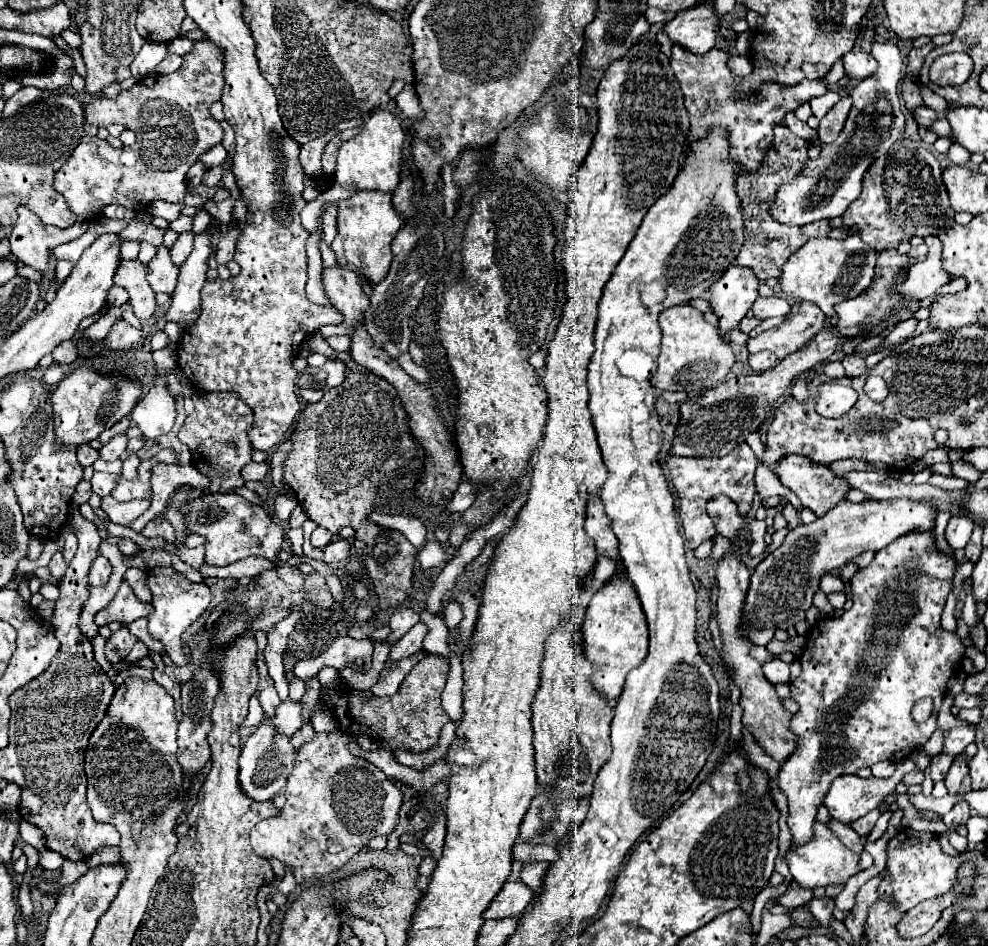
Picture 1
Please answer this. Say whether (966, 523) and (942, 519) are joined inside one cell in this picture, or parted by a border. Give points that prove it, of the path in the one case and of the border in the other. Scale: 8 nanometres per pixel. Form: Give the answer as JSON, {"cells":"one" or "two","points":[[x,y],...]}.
{"cells":"two","points":[[951,551],[950,545],[948,544],[948,542],[946,542],[946,528],[948,527],[948,522],[950,521],[950,518],[952,518],[952,516]]}

